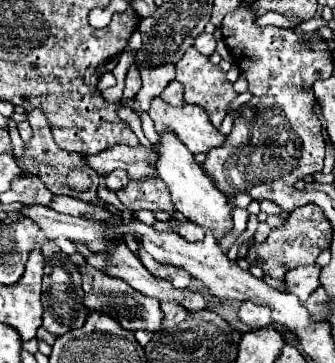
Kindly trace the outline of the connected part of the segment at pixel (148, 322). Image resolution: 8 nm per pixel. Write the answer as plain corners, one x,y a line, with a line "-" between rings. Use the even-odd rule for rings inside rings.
93,266
81,268
81,278
83,278
83,290
85,290
85,300
83,304
87,310
101,310
111,314
121,322
121,326
129,332
137,330
147,330
147,332
157,332
163,326
163,310
159,308
159,302
155,298
145,298
145,294
137,294
131,286
125,286
119,278
107,276
105,272
99,272

